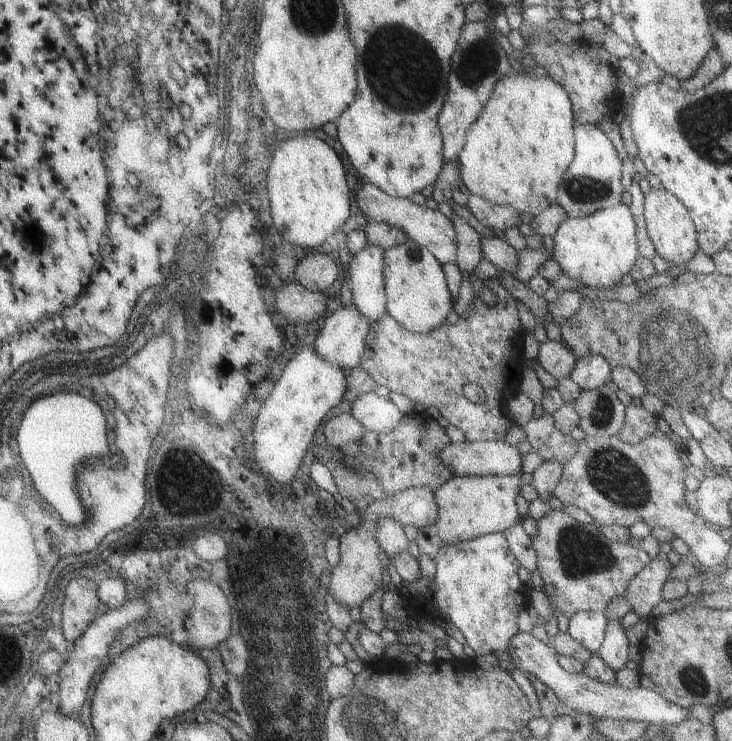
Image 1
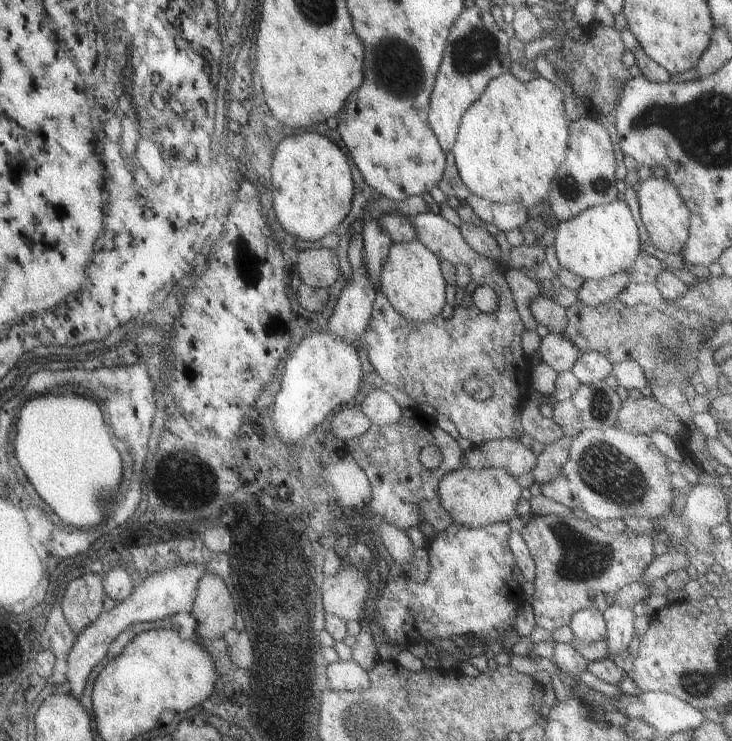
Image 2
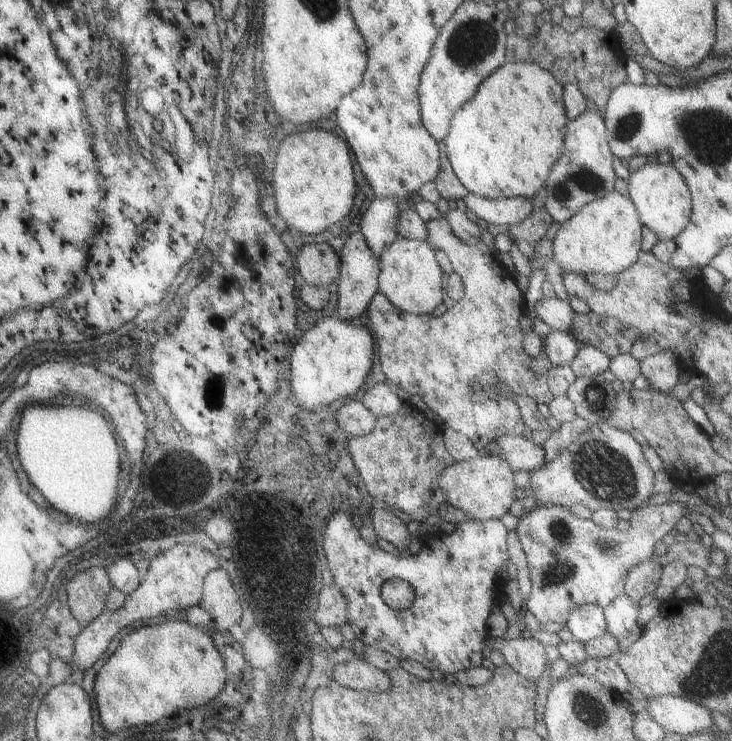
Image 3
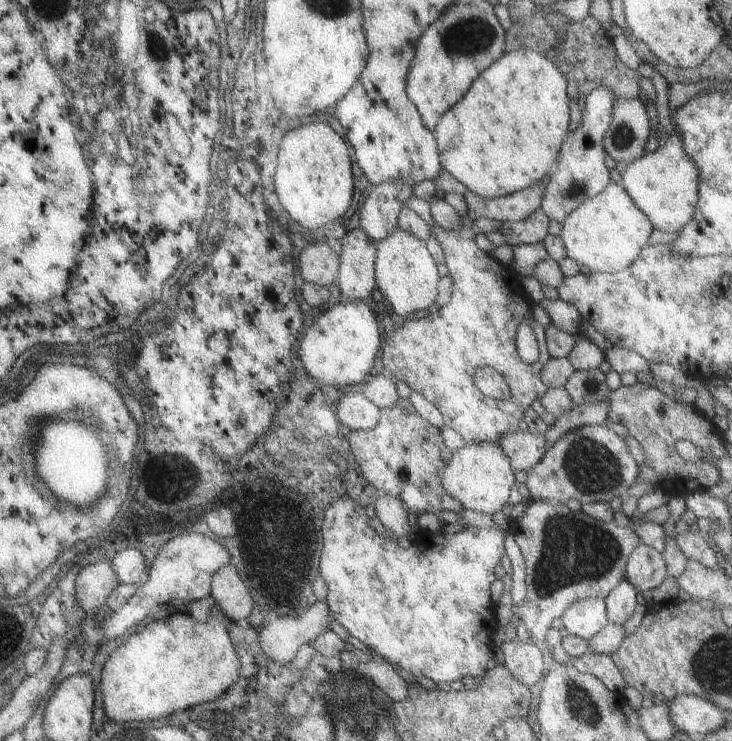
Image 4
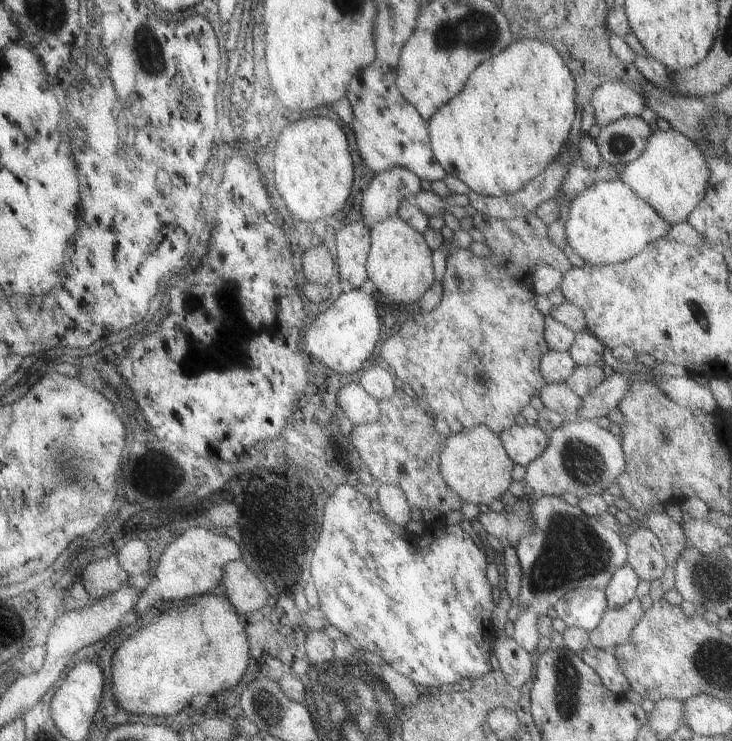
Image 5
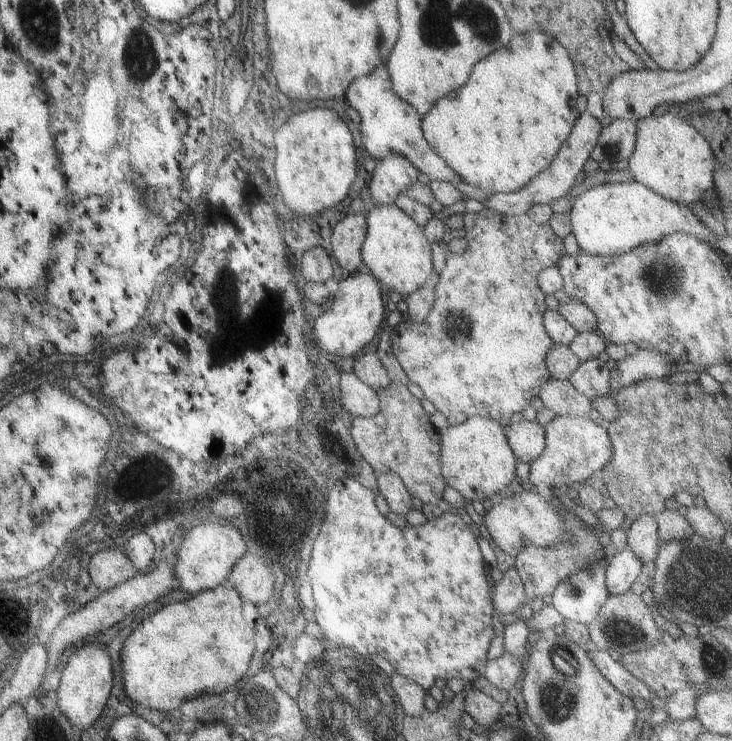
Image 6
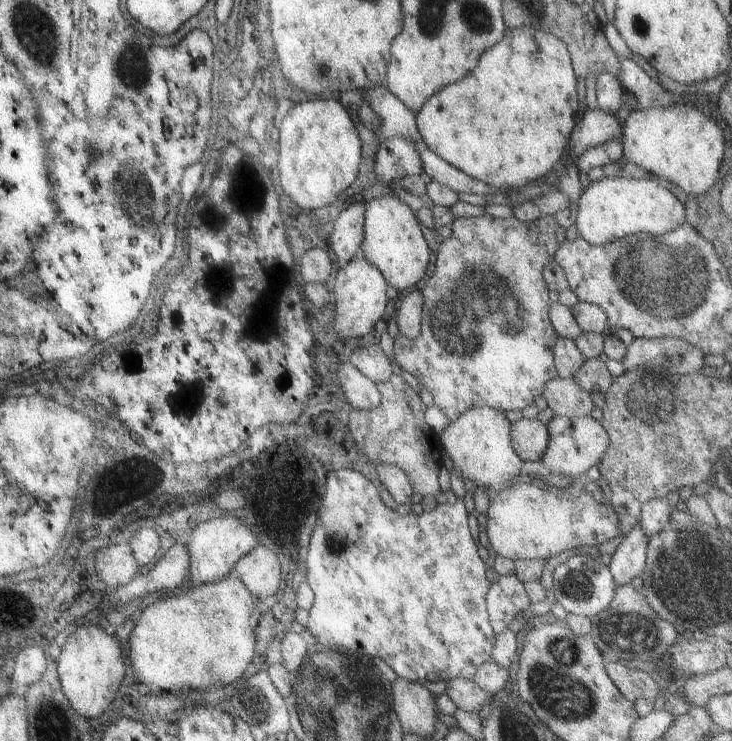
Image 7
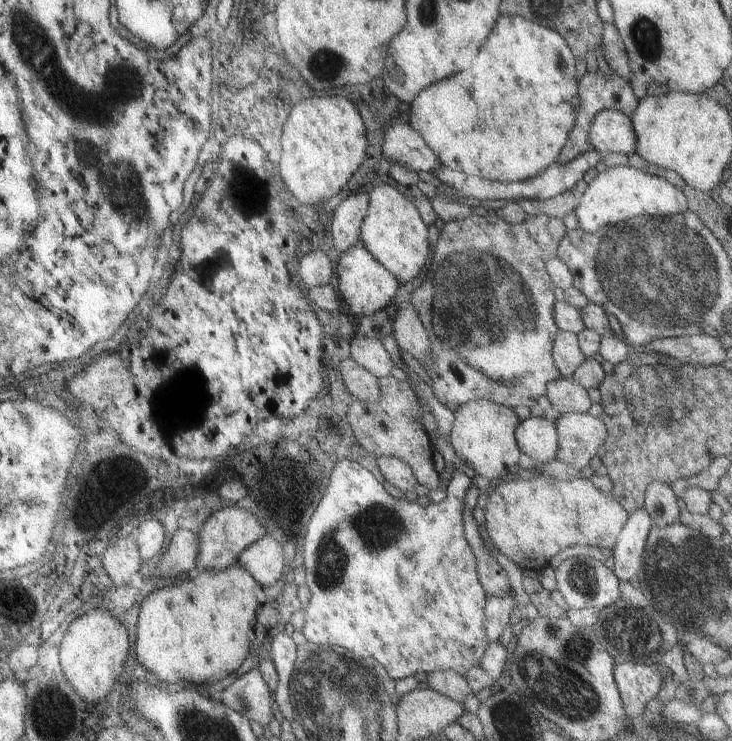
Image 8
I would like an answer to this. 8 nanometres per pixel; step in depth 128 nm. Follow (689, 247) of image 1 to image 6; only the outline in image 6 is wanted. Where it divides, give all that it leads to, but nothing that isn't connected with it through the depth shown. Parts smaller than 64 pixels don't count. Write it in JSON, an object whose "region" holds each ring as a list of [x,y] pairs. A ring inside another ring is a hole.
{"region":[[[677,114],[645,116],[634,122],[635,142],[628,157],[631,178],[647,186],[651,192],[677,204],[698,202],[701,196],[714,187],[714,157],[707,141]]]}

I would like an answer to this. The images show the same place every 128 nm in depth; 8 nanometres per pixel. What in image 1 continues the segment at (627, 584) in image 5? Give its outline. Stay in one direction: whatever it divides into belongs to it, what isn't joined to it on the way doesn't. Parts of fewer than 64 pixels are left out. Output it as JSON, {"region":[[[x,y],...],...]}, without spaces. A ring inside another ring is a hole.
{"region":[[[606,618],[606,628],[603,641],[597,648],[596,656],[599,656],[609,668],[617,672],[625,667],[627,662],[628,647],[625,630],[617,618]]]}

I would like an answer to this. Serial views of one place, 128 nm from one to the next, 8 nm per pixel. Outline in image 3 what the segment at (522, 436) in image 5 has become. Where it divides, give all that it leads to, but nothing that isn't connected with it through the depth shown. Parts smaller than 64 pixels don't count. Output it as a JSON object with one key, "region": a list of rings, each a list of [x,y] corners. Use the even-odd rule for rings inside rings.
{"region":[[[503,435],[485,445],[480,452],[505,461],[512,472],[531,472],[544,462],[542,446],[537,446],[531,439],[521,435]]]}

